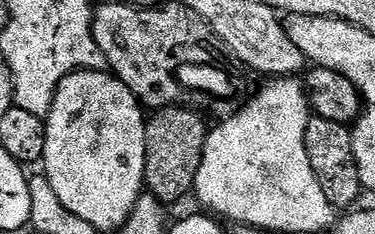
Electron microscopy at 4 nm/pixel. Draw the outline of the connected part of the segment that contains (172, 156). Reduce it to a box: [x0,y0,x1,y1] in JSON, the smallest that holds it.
[144,106,209,205]

